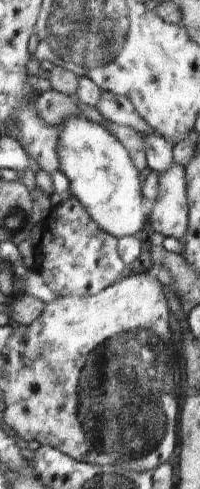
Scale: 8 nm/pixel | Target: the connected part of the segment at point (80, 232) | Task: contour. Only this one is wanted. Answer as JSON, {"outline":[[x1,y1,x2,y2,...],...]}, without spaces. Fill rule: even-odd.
{"outline":[[68,195,63,202,53,206,46,212,43,221,39,223,39,227,42,233,35,247,34,268,43,279,43,282,59,296,88,297,101,292,121,276,125,264,118,255,118,238,105,232,89,216,89,213,73,195]]}

